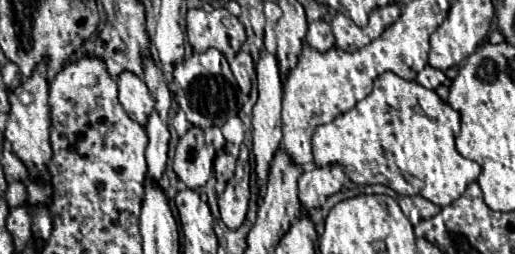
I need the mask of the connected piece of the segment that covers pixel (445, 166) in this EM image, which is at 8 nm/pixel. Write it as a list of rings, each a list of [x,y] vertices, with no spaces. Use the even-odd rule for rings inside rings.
[[[383,72],[373,92],[333,122],[313,134],[313,162],[317,168],[339,164],[347,178],[359,186],[383,184],[399,196],[423,196],[437,206],[457,200],[481,174],[481,166],[455,150],[459,114],[417,82]]]

